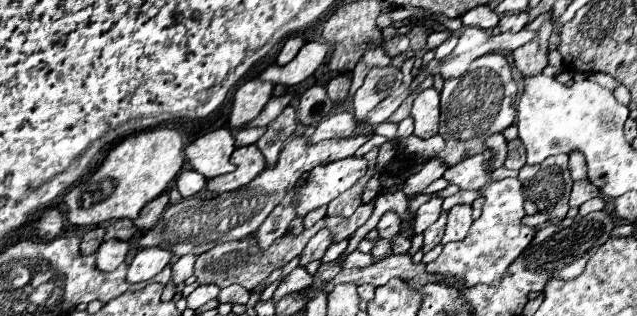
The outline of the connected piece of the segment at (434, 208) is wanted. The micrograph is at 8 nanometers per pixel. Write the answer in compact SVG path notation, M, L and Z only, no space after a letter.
M433 197L431 201L419 207L419 213L415 217L415 233L423 233L429 225L433 225L439 219L441 205L443 205L443 197Z

